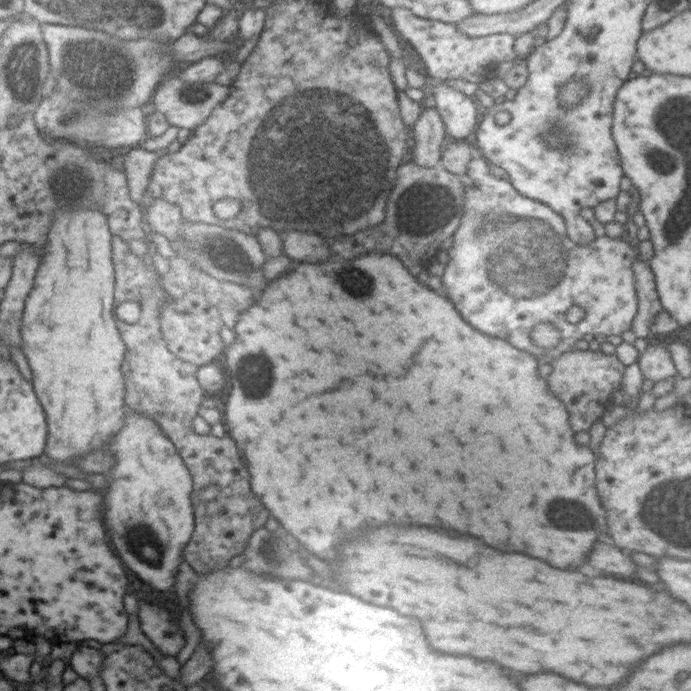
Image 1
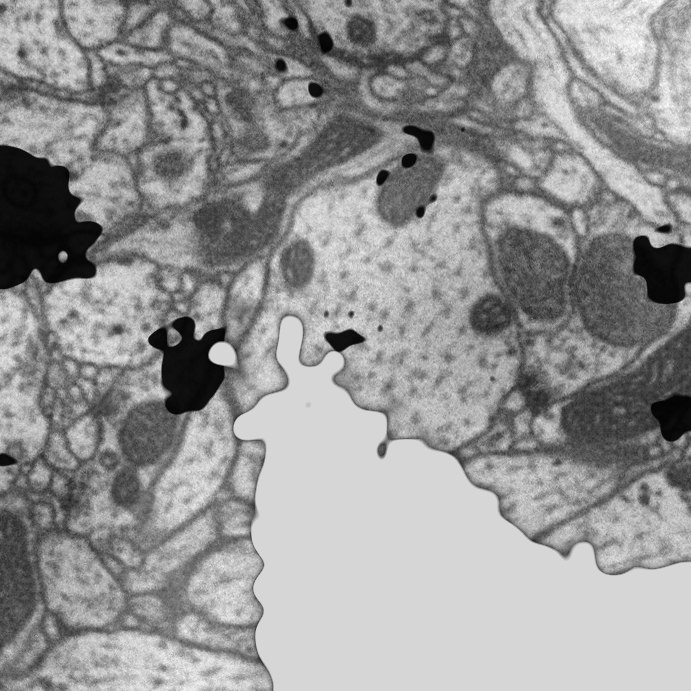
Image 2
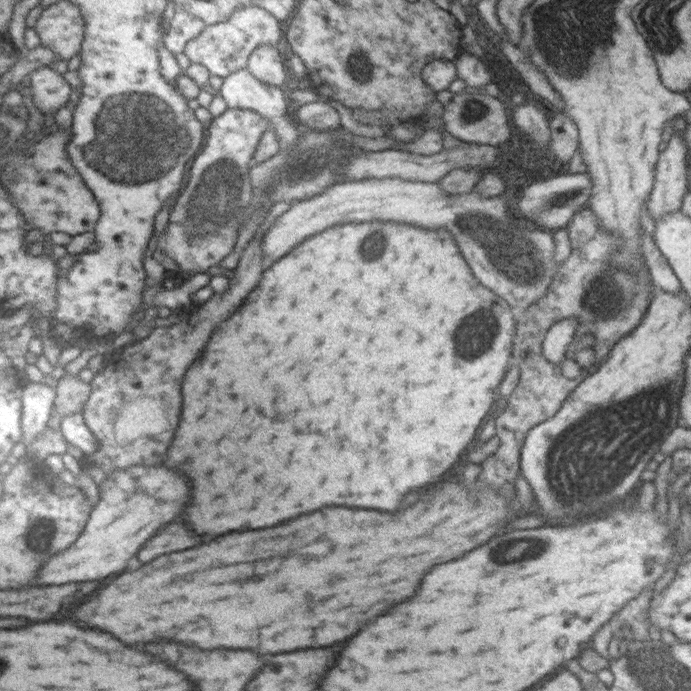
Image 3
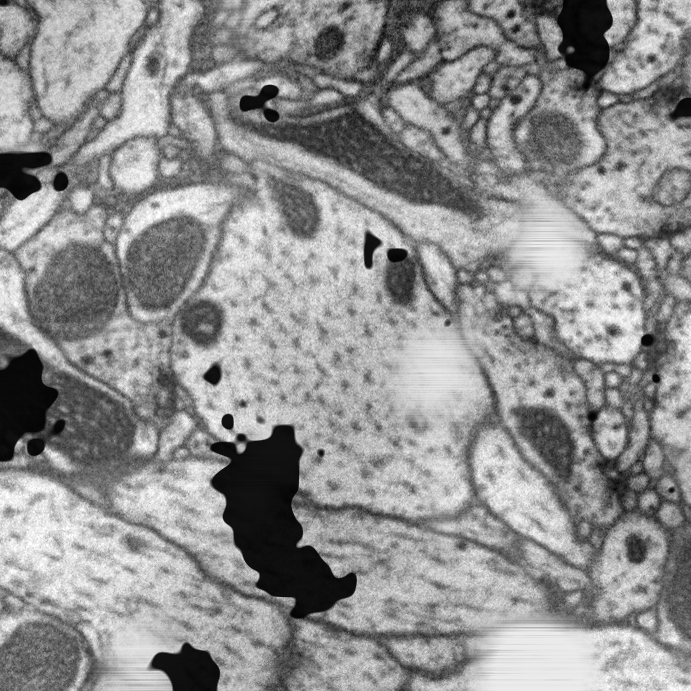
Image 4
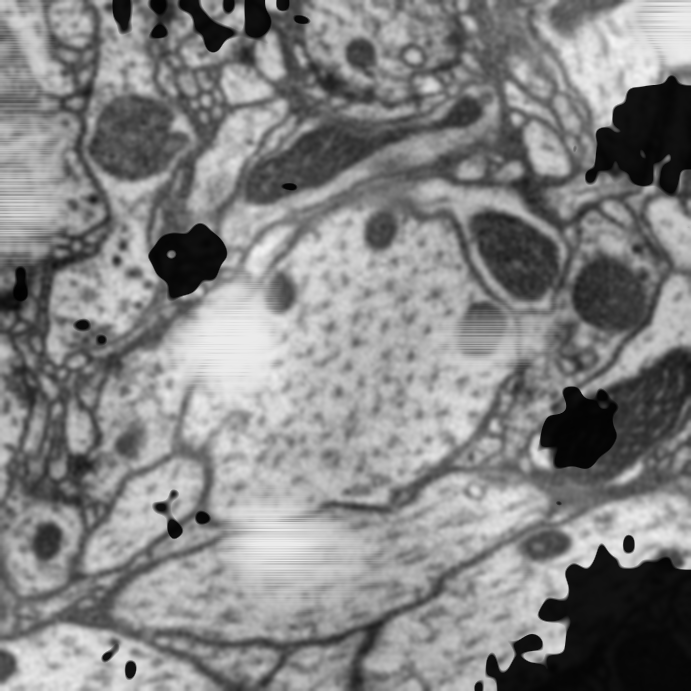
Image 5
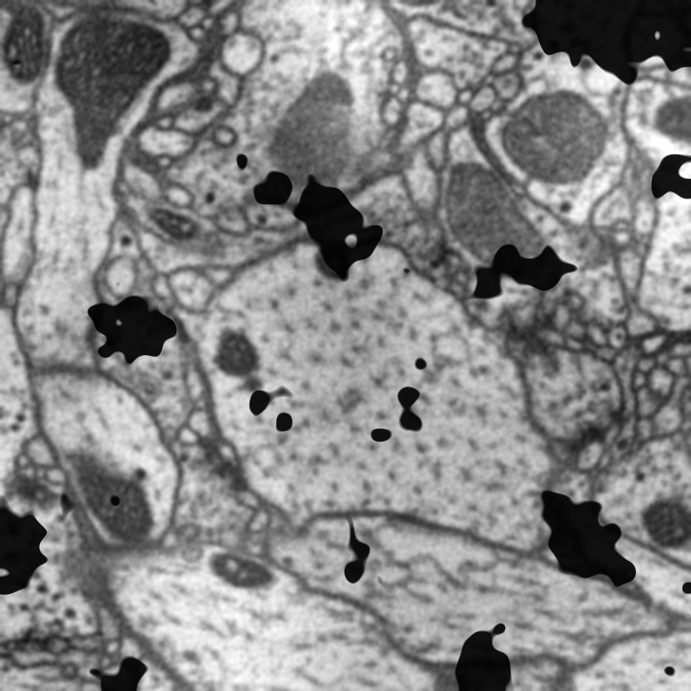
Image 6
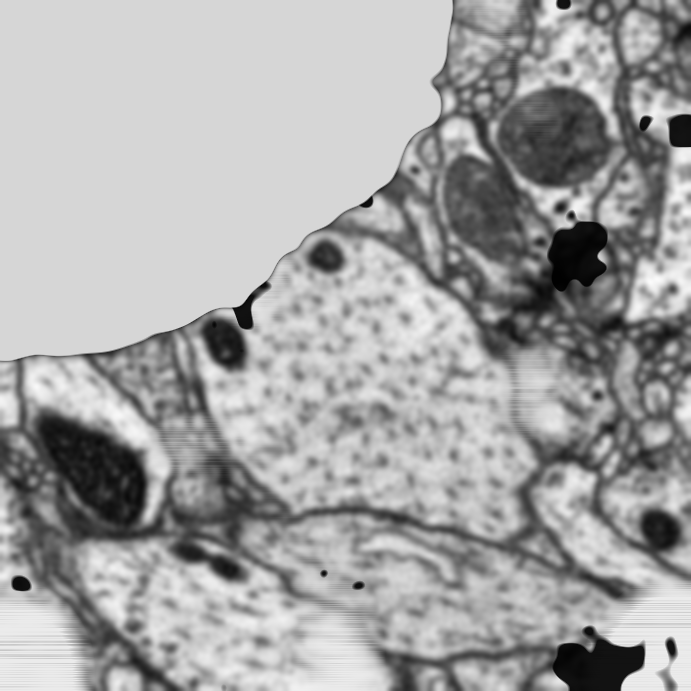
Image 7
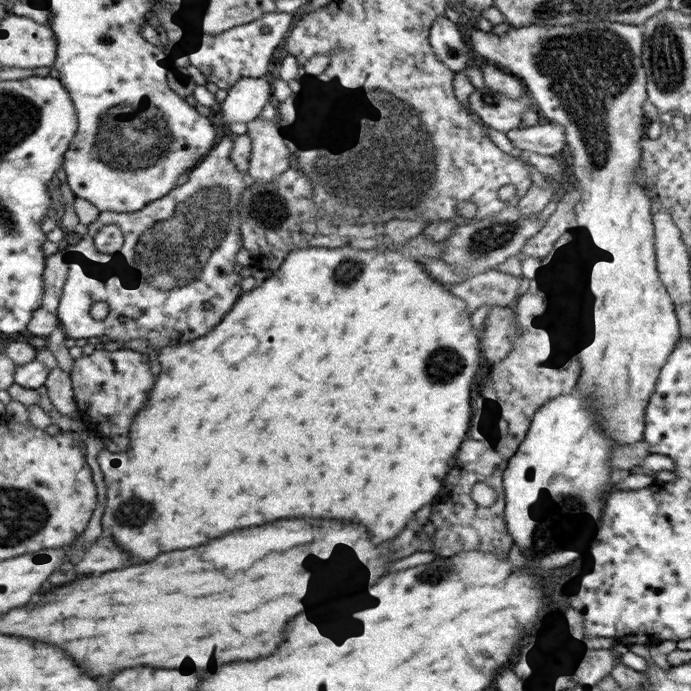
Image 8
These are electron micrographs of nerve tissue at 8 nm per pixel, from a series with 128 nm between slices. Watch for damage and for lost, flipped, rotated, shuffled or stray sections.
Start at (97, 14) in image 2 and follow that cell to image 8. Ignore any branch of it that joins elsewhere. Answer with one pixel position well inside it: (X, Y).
(18, 42)

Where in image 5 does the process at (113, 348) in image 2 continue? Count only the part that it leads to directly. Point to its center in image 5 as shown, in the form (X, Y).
(133, 138)

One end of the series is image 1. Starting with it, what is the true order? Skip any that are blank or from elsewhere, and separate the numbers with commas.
1, 8, 6, 7, 3, 5, 4, 2

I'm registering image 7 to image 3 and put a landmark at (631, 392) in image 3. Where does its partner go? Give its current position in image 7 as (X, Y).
(59, 392)

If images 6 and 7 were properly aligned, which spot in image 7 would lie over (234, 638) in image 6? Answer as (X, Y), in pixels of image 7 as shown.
(234, 638)

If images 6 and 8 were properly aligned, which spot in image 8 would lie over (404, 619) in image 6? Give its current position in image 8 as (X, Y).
(286, 619)

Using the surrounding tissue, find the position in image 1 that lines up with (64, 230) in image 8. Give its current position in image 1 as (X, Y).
(626, 230)

